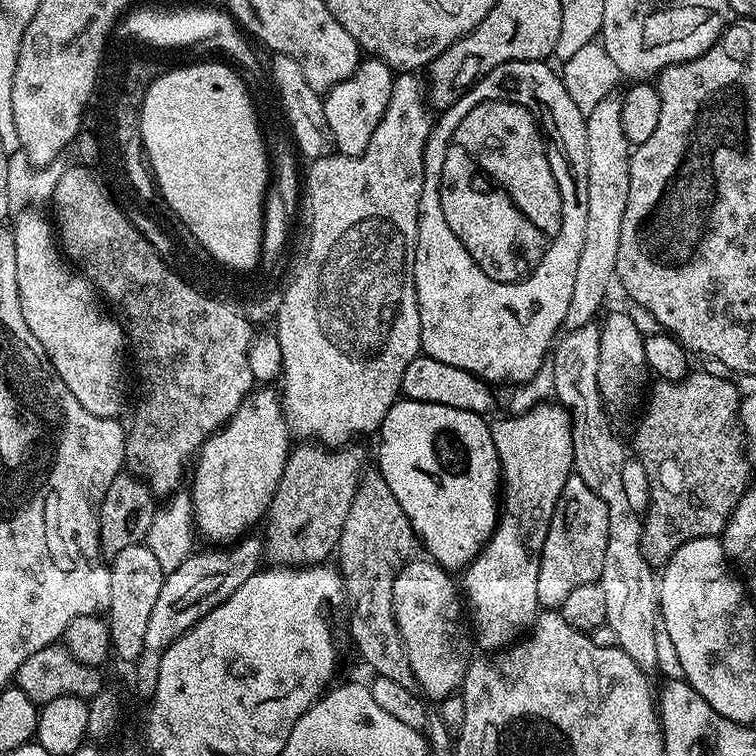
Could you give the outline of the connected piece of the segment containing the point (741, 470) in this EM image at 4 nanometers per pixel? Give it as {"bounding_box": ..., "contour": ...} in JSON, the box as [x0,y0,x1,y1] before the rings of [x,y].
{"bounding_box":[632,370,753,570],"contour":[[[703,370],[689,371],[683,380],[655,381],[643,405],[644,417],[632,436],[636,456],[648,475],[648,500],[652,505],[642,516],[640,552],[654,570],[663,569],[668,559],[688,540],[719,537],[753,479],[744,430],[740,426],[742,392],[728,376],[715,376]]]}

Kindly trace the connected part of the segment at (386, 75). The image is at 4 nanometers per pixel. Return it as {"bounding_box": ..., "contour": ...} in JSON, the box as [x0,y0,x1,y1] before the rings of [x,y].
{"bounding_box":[323,58,393,156],"contour":[[[364,58],[348,78],[323,93],[328,134],[332,136],[335,151],[339,155],[357,156],[366,150],[371,135],[382,120],[382,114],[386,114],[386,102],[390,102],[393,79],[393,69],[388,65],[375,58]]]}

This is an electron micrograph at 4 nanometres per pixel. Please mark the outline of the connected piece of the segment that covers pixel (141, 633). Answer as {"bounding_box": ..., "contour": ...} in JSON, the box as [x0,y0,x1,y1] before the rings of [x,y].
{"bounding_box":[106,542,166,662],"contour":[[[144,542],[122,550],[110,561],[110,567],[110,602],[106,619],[112,635],[112,652],[115,659],[117,656],[120,660],[135,662],[142,654],[142,646],[146,646],[146,625],[166,574]]]}

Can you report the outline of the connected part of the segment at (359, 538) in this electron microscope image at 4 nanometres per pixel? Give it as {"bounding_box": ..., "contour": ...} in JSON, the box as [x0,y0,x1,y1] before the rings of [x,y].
{"bounding_box":[335,471,418,689],"contour":[[[365,471],[361,475],[360,485],[356,487],[354,502],[350,502],[350,512],[342,526],[340,542],[335,550],[335,555],[340,556],[338,571],[344,580],[346,600],[352,603],[352,617],[348,620],[348,628],[352,631],[353,646],[360,651],[361,658],[373,668],[376,676],[394,678],[394,682],[402,682],[402,686],[411,689],[417,687],[417,682],[412,677],[398,622],[394,618],[394,578],[402,571],[404,565],[413,559],[412,547],[415,544],[417,547],[418,537],[412,531],[412,523],[406,518],[406,510],[398,506],[398,498],[394,498],[390,486],[386,486],[379,471]]]}

